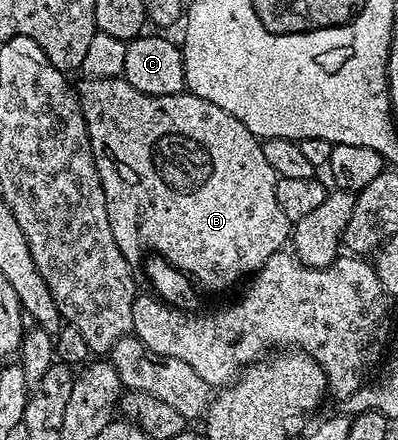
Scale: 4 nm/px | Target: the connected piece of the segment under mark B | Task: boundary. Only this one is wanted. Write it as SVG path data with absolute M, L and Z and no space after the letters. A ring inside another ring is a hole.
M86 76L81 80L83 82L76 86L76 93L86 121L86 131L90 137L94 161L101 167L98 175L106 197L110 231L120 252L124 252L124 256L129 262L141 263L147 252L153 252L164 256L177 270L182 270L185 274L190 275L203 291L226 290L241 274L250 276L257 272L264 264L264 260L268 260L268 256L279 253L285 247L282 245L285 242L287 245L291 241L292 224L288 220L288 216L284 216L280 204L276 204L276 184L279 177L274 173L272 164L268 164L259 138L248 128L244 128L244 124L240 124L240 120L236 120L236 116L224 112L224 108L216 108L216 104L189 92L172 96L148 96L144 92L136 92L136 88L132 88L132 84L128 84L126 79L121 76L112 78Z

